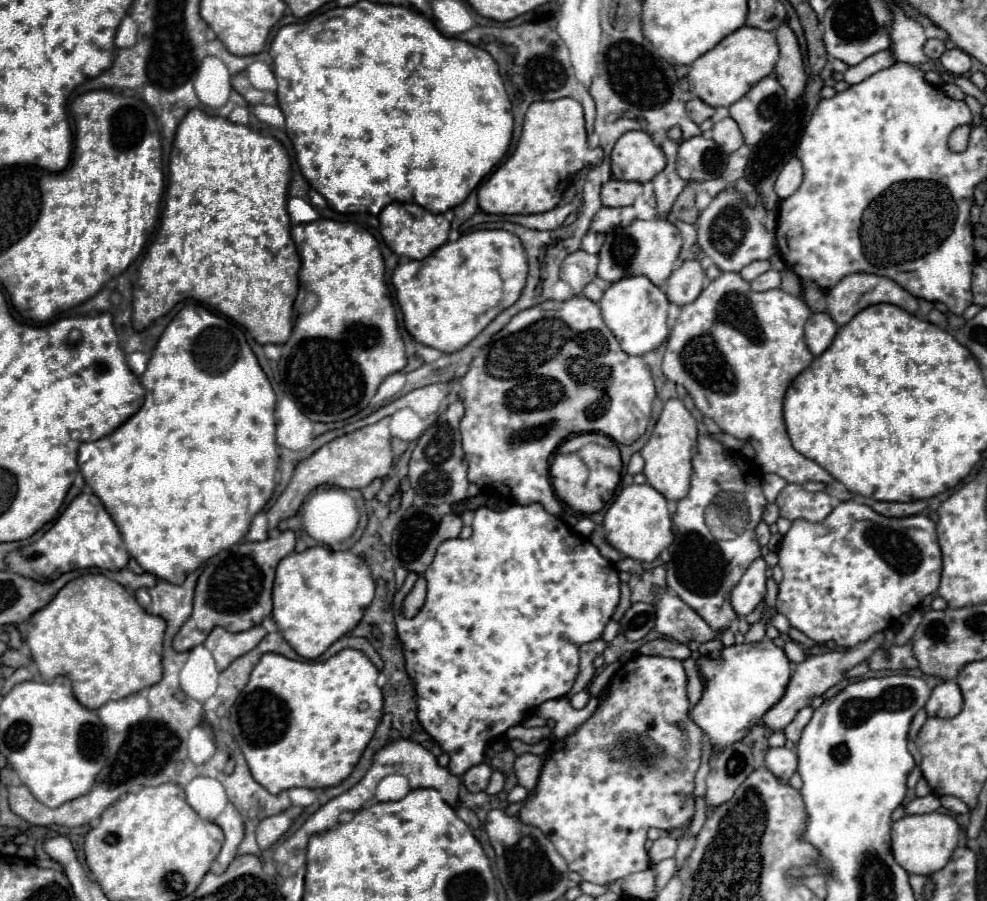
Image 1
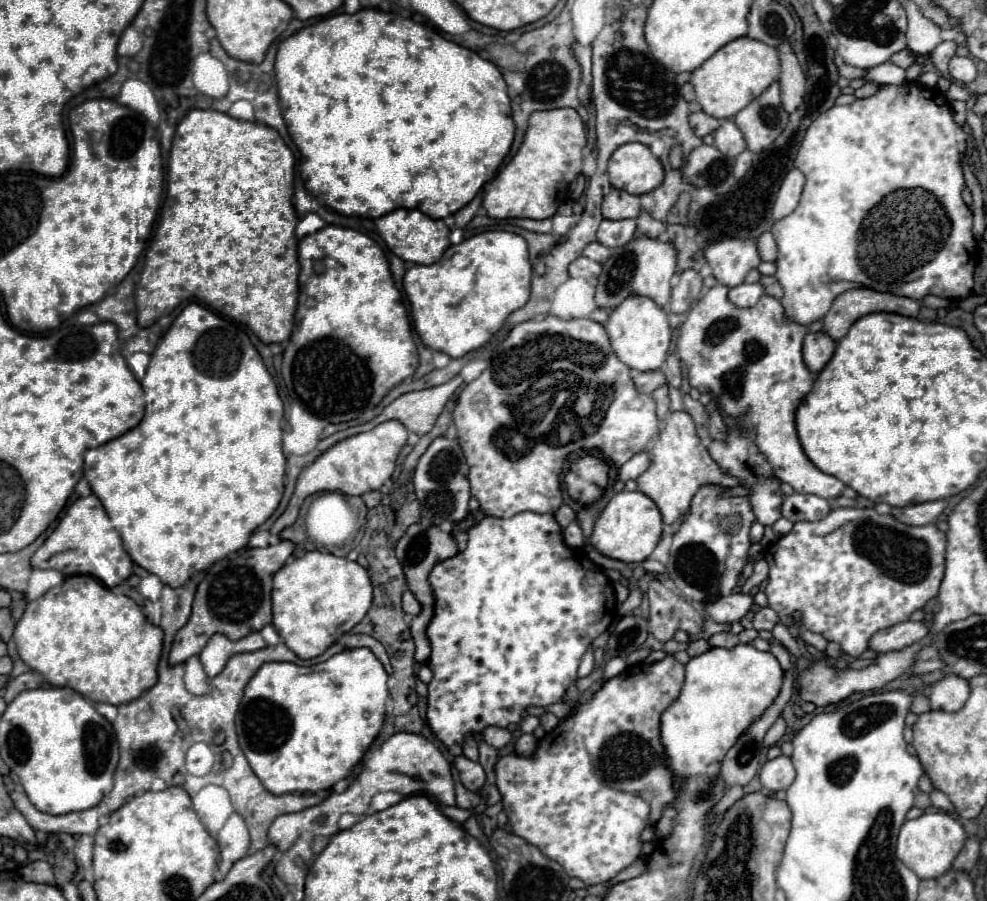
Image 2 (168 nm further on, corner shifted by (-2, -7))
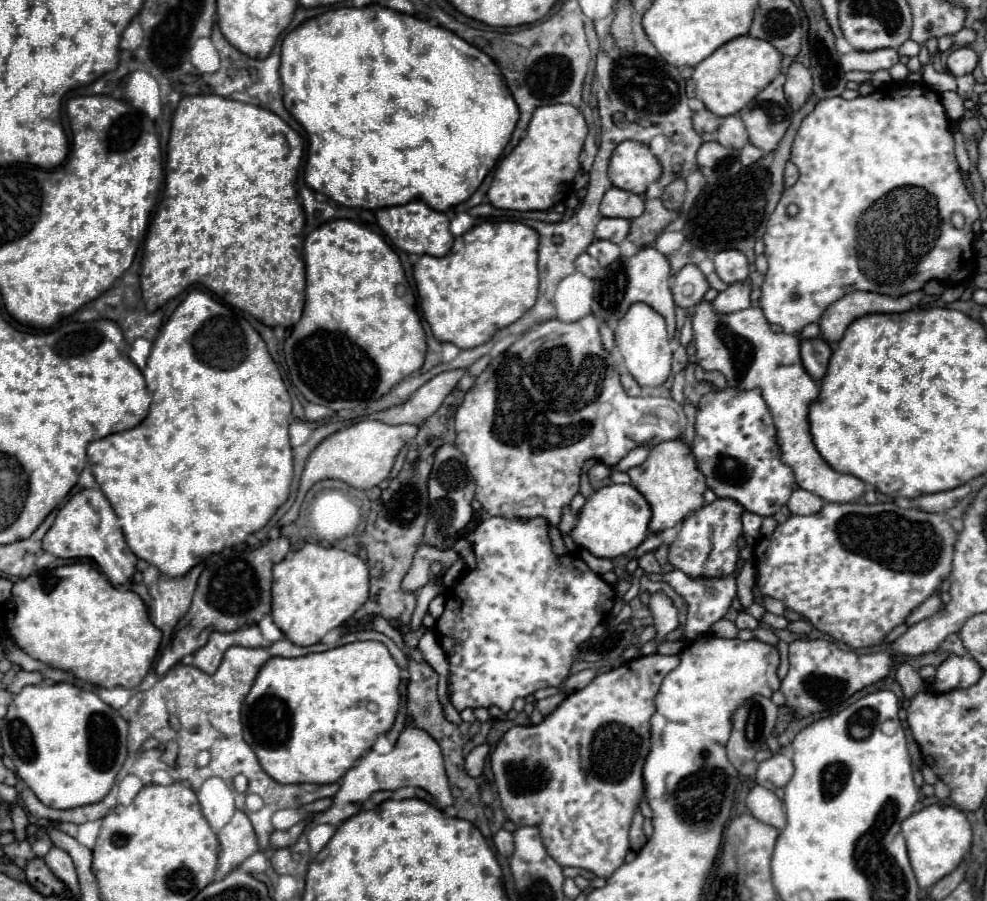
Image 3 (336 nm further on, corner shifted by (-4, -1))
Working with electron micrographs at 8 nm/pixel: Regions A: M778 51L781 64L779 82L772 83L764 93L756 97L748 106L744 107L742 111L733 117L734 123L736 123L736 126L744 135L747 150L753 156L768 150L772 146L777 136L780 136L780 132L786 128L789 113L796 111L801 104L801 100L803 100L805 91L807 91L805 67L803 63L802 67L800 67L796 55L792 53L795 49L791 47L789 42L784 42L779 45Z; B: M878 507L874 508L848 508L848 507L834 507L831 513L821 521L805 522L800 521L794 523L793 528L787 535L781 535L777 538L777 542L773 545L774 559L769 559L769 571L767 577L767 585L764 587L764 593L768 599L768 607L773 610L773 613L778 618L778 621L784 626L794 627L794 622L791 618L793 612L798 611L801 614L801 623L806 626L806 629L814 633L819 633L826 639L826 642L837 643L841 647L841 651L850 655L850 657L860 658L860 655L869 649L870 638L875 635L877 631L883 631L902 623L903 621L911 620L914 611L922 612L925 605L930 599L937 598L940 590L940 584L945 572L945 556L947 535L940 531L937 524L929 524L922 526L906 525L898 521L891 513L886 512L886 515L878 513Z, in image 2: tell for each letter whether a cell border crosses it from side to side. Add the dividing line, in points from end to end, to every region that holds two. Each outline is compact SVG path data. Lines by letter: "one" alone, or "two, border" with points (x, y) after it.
A: two, border (779, 82), (781, 105), (788, 113)
B: one

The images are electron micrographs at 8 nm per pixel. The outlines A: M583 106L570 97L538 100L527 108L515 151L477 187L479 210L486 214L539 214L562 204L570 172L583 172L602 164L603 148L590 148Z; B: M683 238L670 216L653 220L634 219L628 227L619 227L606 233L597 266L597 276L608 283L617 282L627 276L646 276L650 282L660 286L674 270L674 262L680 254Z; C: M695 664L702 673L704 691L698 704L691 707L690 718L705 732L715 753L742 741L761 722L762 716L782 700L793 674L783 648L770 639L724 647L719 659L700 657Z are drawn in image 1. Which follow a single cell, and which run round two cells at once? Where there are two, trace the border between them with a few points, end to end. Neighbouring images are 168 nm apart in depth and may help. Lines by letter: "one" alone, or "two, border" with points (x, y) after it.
A: one
B: one
C: one

